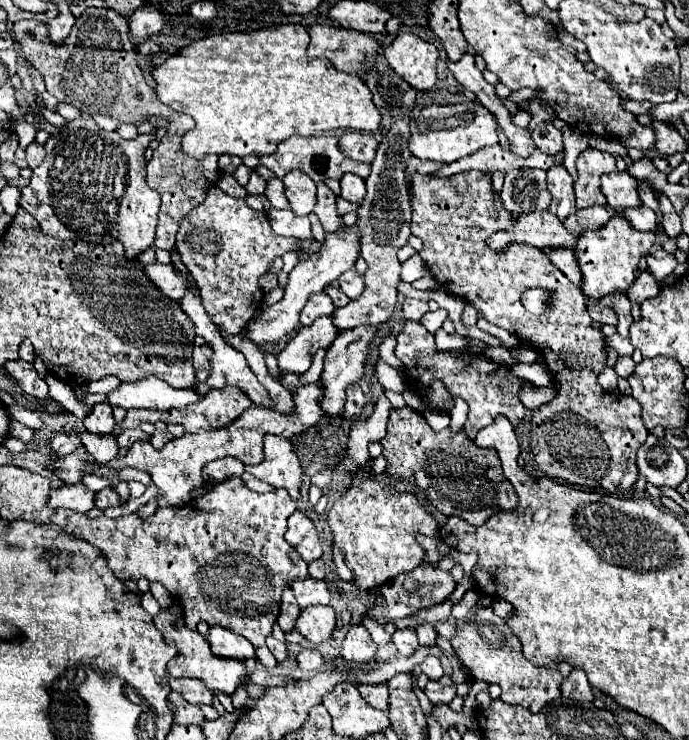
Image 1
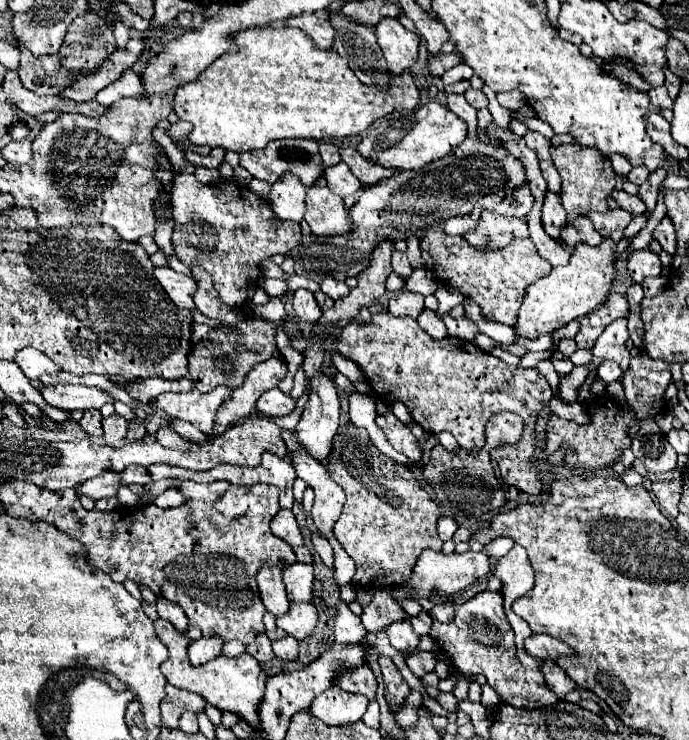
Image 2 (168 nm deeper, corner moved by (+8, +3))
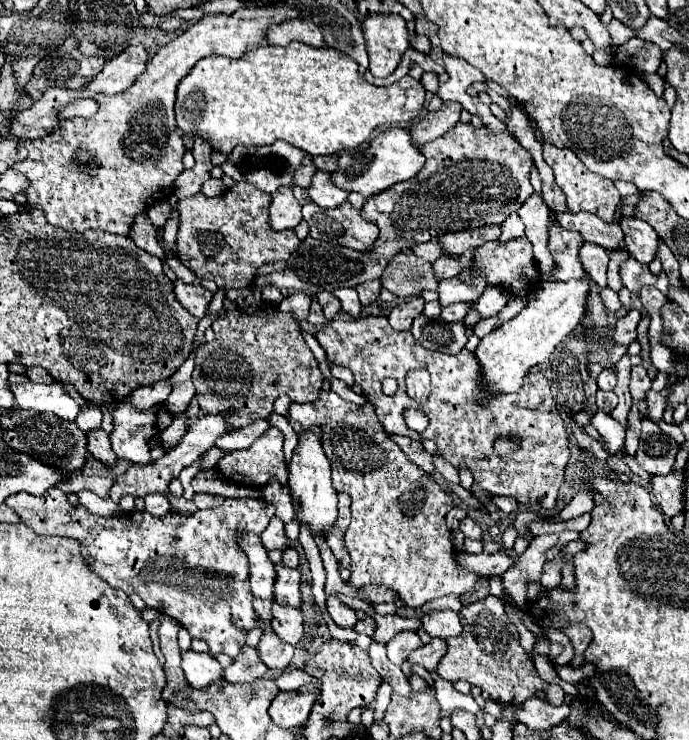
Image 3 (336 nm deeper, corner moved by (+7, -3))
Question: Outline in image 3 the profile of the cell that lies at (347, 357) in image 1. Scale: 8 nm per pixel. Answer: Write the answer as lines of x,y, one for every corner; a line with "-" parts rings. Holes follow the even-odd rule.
310,428
310,430
306,430
306,434
302,434
298,438
298,446
296,446
290,466
288,466
288,474
290,474
290,480
288,480
290,496
298,500
298,510
294,514
294,520
298,524
306,524
308,530
312,532
312,536
326,538
338,518
338,508
336,508
338,492
332,488
330,462
322,452
318,428

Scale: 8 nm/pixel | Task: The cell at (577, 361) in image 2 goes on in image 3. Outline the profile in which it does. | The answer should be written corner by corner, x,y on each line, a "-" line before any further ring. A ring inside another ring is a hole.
598,392
598,396
596,396
598,400
596,400
596,404
598,404
598,408
602,410
602,412
612,412
614,408
616,408
616,394
614,392

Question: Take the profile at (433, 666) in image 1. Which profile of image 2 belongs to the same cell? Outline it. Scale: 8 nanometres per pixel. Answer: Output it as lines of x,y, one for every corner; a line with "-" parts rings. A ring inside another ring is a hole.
417,652
407,660
407,666
417,678
423,678
427,672
433,672
435,656
431,652

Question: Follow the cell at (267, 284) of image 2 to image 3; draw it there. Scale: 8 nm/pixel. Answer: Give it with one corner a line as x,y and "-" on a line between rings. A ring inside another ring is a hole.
268,284
268,286
262,288
262,300
270,302
270,304
278,304
278,302
282,302
282,294
280,294
280,290
276,286

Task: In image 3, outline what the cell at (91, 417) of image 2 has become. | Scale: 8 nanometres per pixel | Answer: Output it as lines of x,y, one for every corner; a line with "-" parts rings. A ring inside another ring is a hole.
102,428
88,432
88,450
104,466
114,466
118,462
116,454
114,454
114,450
110,446
110,438

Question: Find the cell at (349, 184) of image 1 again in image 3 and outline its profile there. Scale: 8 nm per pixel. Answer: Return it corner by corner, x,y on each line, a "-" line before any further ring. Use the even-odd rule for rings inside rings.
316,172
312,176
312,184
308,188
308,196
320,208
336,208
336,206
344,204
346,198
348,198
346,190
338,190
334,186
330,186
328,172

